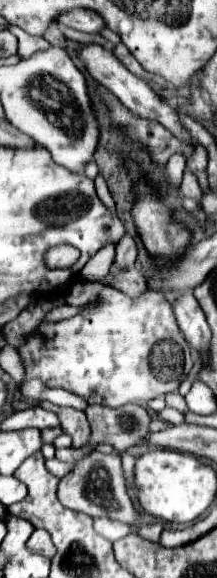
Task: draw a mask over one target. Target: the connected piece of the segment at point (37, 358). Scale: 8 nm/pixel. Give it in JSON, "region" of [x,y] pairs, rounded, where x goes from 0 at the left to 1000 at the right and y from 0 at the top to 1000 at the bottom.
{"region":[[[350,486],[304,510],[304,524],[341,531],[396,528],[433,510],[470,514],[461,531],[378,538],[323,552],[267,559],[194,559],[138,583],[111,600],[83,604],[120,652],[184,652],[221,670],[276,670],[378,683],[415,701],[488,701],[488,704],[562,704],[590,697],[673,701],[682,694],[747,687],[783,676],[811,676],[820,666],[866,656],[894,635],[894,604],[866,597],[857,583],[820,569],[793,528],[747,514],[747,507],[682,503],[636,514],[599,514],[553,500],[470,493]]]}

